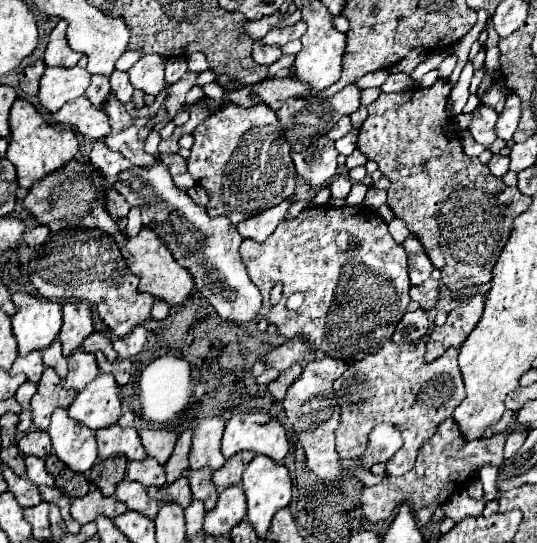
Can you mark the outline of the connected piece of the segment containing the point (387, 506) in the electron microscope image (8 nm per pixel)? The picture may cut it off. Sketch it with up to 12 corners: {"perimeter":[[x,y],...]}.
{"perimeter":[[453,420],[425,440],[405,476],[361,492],[381,522],[403,502],[441,504],[465,474],[501,466],[505,436],[463,442]]}

